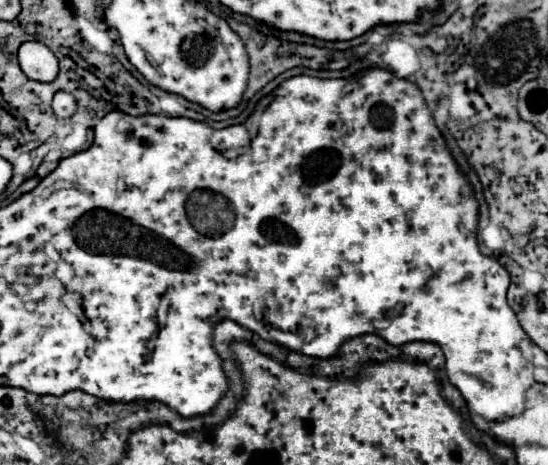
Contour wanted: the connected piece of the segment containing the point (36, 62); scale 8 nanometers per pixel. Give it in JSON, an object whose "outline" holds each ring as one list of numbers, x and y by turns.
{"outline":[[23,42,19,46,19,66,31,80,49,82,57,78,59,62,55,54,41,42]]}

